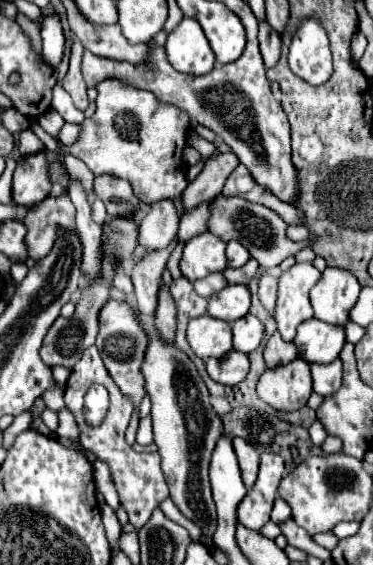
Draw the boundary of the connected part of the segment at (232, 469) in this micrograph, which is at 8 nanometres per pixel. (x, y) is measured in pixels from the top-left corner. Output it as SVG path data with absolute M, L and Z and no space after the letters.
M220 439L210 461L210 483L218 509L216 547L238 547L234 541L236 505L244 499L246 487L242 483L238 461L230 439Z

